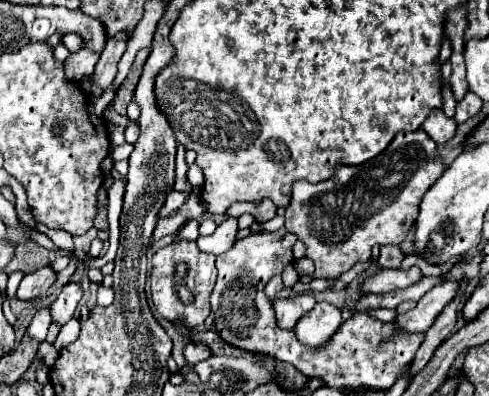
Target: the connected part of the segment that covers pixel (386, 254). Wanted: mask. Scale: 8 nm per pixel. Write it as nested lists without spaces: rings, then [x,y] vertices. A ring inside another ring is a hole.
[[[384,245],[376,263],[378,267],[384,267],[384,269],[398,269],[402,259],[404,259],[404,253],[400,251],[398,245]]]

